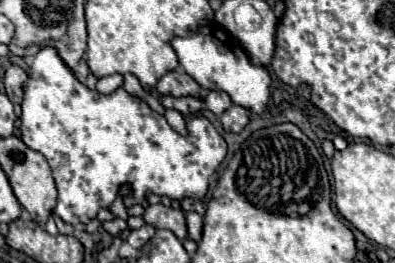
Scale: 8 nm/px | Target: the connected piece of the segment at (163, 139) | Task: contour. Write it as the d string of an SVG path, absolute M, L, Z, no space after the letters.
M51 48L39 50L39 54L33 58L31 68L33 68L33 72L31 72L31 76L29 76L29 84L27 84L27 90L25 90L25 98L23 98L23 104L21 104L21 108L23 108L23 116L21 116L21 132L23 132L23 136L21 136L21 140L23 140L29 148L33 148L33 150L37 150L37 152L41 152L41 154L45 156L45 160L47 160L51 172L53 172L55 186L57 186L57 204L55 204L55 210L53 210L53 212L55 212L63 222L67 222L67 224L71 224L71 226L87 224L89 220L93 220L93 218L97 216L97 210L99 210L99 208L109 208L109 204L115 200L115 196L119 194L119 188L121 188L123 184L129 184L129 186L131 186L131 192L129 192L127 196L123 196L127 208L133 206L133 204L139 204L139 202L141 202L143 198L147 198L147 194L151 194L151 192L155 192L155 194L159 194L159 196L169 196L171 200L183 200L183 198L203 200L203 198L205 198L207 188L209 188L209 178L215 174L215 170L219 168L219 164L223 162L223 158L225 158L225 154L227 154L227 146L225 146L223 136L215 130L215 126L213 126L205 116L195 116L195 118L187 120L187 130L189 130L189 134L187 134L187 136L181 136L181 134L177 134L177 132L167 124L167 120L165 120L161 114L153 114L153 110L147 106L147 102L145 102L143 98L131 96L129 92L125 92L125 88L117 88L113 94L103 96L103 94L97 94L95 90L89 90L87 86L83 86L83 84L75 78L75 74L73 74L71 70L67 70L67 66L63 66L63 60L61 60L61 58L55 54L55 50L51 50Z

